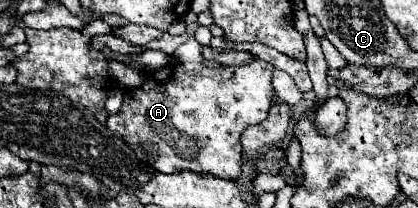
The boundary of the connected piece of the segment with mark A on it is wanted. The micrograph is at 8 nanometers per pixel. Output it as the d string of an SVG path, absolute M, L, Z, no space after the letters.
M261 59L243 67L207 69L199 63L163 67L153 79L145 79L143 87L125 93L121 111L109 117L107 127L161 173L187 169L197 175L237 179L243 129L265 121L271 107L271 73L273 65Z

